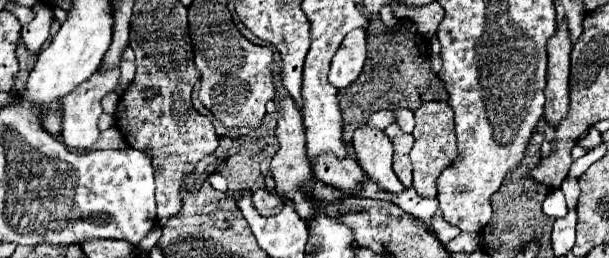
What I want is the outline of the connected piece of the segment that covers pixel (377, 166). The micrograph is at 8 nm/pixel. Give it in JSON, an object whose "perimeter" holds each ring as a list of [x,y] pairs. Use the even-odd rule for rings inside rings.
{"perimeter":[[[369,126],[357,128],[353,134],[353,148],[359,166],[379,188],[391,194],[399,194],[405,190],[391,168],[393,148],[383,130],[375,130]]]}

